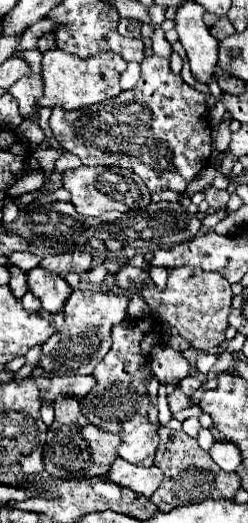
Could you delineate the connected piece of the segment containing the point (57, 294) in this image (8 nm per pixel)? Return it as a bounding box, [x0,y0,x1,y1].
[26,268,72,312]

